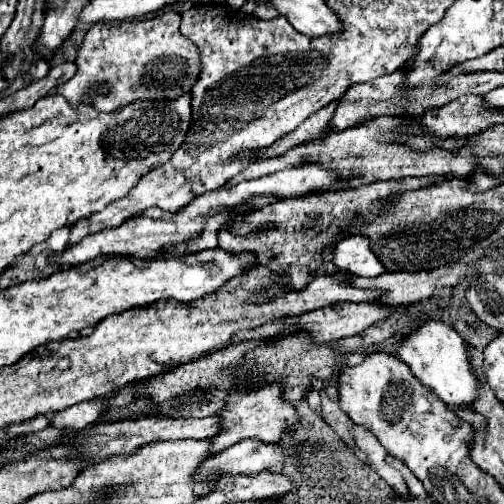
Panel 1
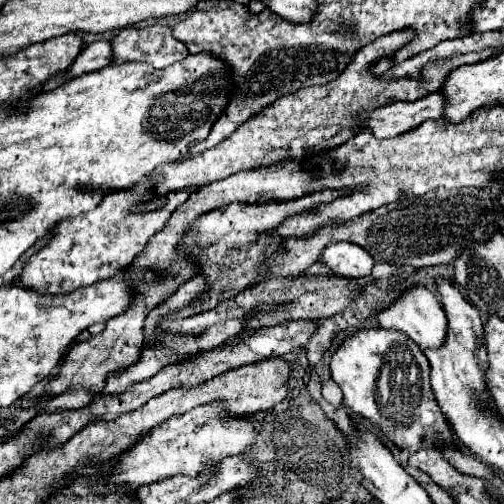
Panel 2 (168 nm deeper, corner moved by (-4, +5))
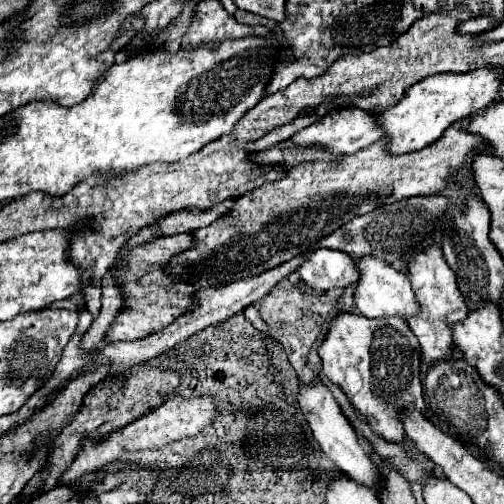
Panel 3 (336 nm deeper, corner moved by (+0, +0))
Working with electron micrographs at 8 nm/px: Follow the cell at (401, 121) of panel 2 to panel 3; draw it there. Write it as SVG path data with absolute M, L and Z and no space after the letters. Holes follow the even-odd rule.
M343 107L339 111L329 111L329 115L317 119L315 123L311 123L309 127L301 129L299 133L295 133L289 141L281 143L281 145L321 145L327 151L331 151L333 155L341 155L341 153L357 153L359 149L365 149L373 143L377 143L383 137L381 131L381 123L375 115L357 109L357 107Z

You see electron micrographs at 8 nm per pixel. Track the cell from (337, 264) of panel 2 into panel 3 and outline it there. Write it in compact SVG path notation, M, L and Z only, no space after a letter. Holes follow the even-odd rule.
M335 249L313 251L311 257L299 267L299 273L301 279L317 291L329 291L357 283L357 265L353 257Z

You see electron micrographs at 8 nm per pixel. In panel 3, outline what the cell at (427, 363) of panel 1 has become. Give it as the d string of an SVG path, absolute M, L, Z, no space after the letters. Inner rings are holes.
M363 257L357 261L357 269L361 273L361 279L355 289L355 305L359 307L361 315L369 319L379 319L379 317L403 317L405 321L411 319L411 315L417 315L417 299L411 289L409 277L403 271L393 269L381 259L375 257Z

